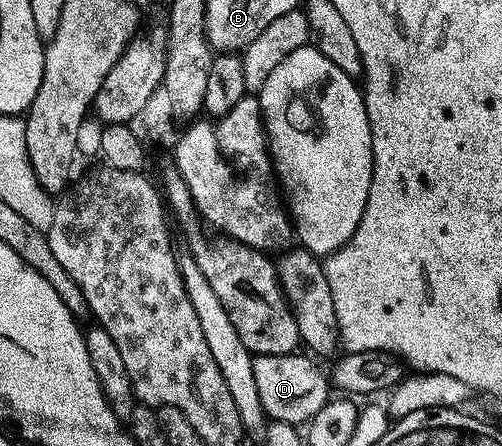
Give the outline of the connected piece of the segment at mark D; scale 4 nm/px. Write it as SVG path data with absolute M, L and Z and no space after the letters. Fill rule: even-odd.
M302 352L296 354L285 354L284 356L264 356L263 354L259 354L255 357L254 376L256 378L256 389L260 396L260 404L264 408L267 419L269 419L270 422L283 422L289 426L297 426L299 428L305 427L319 412L321 412L321 410L324 409L325 406L328 405L330 401L332 401L332 382L328 377L327 371L325 374L325 372L317 366L319 363L315 361L313 357L307 356L308 358L305 358L304 354L305 353Z

